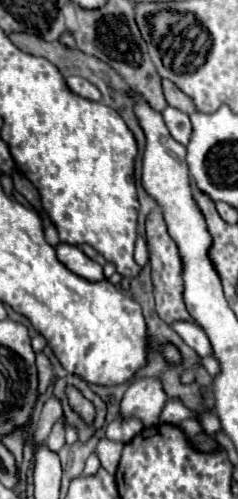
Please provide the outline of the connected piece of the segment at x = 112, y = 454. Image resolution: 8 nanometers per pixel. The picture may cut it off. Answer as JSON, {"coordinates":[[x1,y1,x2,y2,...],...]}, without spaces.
{"coordinates":[[102,438,98,442,98,446,96,446,96,456,100,458,102,468,106,468,110,474,114,474,116,468,118,468,118,460,120,460,122,448,124,448,122,442,112,442,108,438]]}

